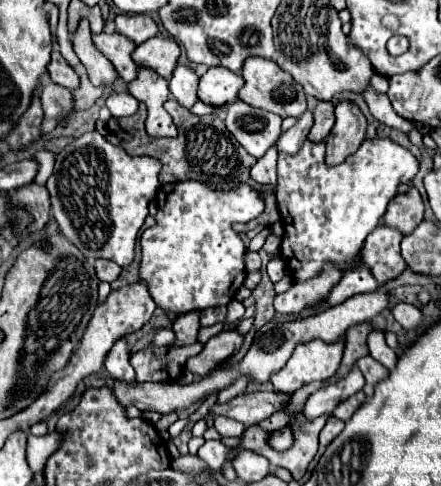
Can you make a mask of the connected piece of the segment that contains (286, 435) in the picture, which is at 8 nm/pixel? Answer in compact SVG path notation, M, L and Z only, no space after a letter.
M285 427L269 433L269 447L273 447L275 451L285 451L291 445L293 445L293 427Z

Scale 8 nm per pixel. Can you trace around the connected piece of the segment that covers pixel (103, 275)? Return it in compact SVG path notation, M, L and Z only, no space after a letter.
M97 259L95 269L97 269L97 277L103 281L109 281L109 283L121 275L121 267L109 259Z

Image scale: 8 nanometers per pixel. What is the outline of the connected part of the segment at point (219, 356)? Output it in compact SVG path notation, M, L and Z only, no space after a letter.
M235 329L229 331L221 331L219 335L211 337L205 345L203 351L197 357L191 357L187 361L187 369L195 375L195 377L203 377L207 375L211 369L215 369L219 363L227 361L231 355L235 355L239 351L243 343L243 335L239 335Z

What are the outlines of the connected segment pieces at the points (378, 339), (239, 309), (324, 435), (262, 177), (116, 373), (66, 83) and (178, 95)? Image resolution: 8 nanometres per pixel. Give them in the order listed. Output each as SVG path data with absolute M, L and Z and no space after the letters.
M373 331L371 335L369 335L369 355L373 357L373 359L377 359L379 363L383 363L387 369L395 369L395 365L397 365L397 353L393 351L393 349L389 349L389 345L385 343L385 337L383 337L383 333L381 331Z
M233 299L233 301L227 305L227 309L229 309L229 313L227 313L227 323L237 323L237 321L243 317L243 313L245 313L243 303L237 301L237 299Z
M331 415L331 417L327 419L327 423L325 423L325 427L321 429L319 443L321 443L321 445L329 445L329 443L331 443L331 441L333 441L341 431L343 431L343 427L345 427L345 423Z
M269 149L269 153L265 153L263 159L257 159L257 163L251 167L251 179L255 183L261 183L261 185L271 185L275 187L277 185L277 149Z
M119 339L113 349L109 351L107 359L105 359L105 369L109 373L111 379L115 381L125 381L125 383L137 383L135 379L135 371L129 363L129 349L125 345L123 339Z
M55 47L55 51L53 51L53 55L51 55L51 63L49 63L49 77L51 77L51 81L53 83L57 83L57 85L63 85L63 87L67 87L67 89L71 89L71 91L75 91L75 89L79 89L79 75L73 71L73 67L63 59L63 55L59 53L59 49Z
M177 65L169 81L169 89L179 105L183 105L185 109L191 109L199 101L197 83L199 83L199 77L189 67Z

